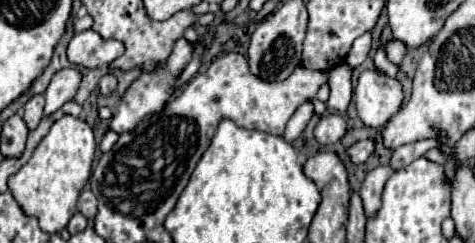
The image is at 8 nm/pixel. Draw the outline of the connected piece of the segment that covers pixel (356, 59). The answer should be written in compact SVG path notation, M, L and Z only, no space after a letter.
M368 32L362 34L360 38L356 38L350 52L348 52L348 56L346 56L346 64L352 66L352 68L360 66L366 60L368 52L370 52L370 42L372 42L372 36Z

